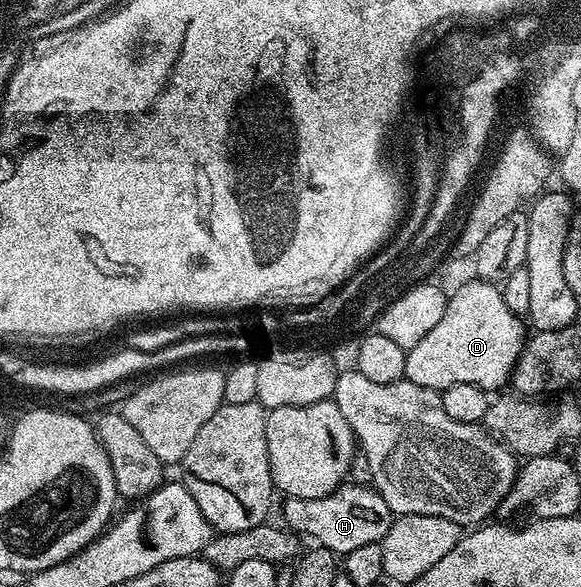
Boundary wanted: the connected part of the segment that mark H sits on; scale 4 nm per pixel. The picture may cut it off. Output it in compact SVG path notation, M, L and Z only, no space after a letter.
M353 482L339 486L326 500L288 497L285 501L284 525L292 533L315 538L320 547L333 551L337 556L346 556L357 548L380 543L395 519L384 498L372 487Z

